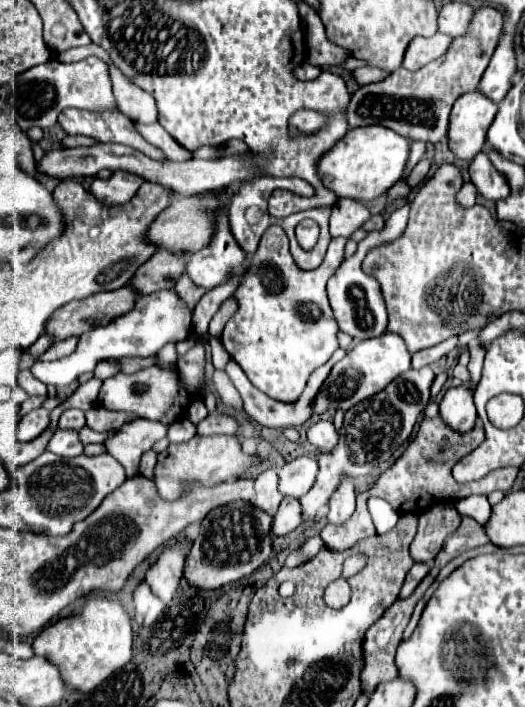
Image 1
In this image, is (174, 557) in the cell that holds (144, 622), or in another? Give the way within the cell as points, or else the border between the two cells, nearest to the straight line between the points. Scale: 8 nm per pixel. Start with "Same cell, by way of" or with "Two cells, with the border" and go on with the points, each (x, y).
Two cells, with the border (142, 579), (149, 585), (151, 592), (153, 592), (153, 594), (157, 596), (159, 600), (162, 600), (162, 603), (164, 603), (165, 606)

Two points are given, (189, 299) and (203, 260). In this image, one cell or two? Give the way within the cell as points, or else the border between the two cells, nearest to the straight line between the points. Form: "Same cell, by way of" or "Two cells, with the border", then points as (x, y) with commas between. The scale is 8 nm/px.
Two cells, with the border (186, 273), (197, 286), (205, 288), (205, 290), (208, 291)

